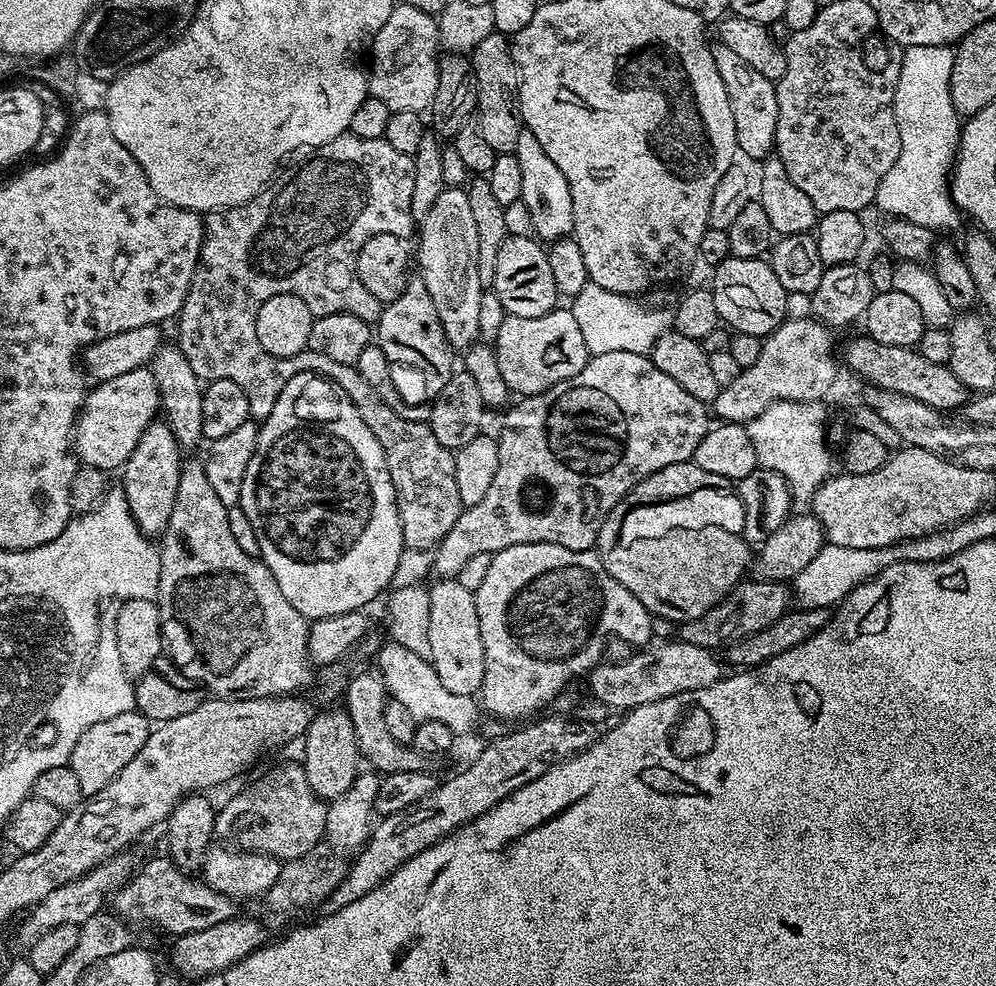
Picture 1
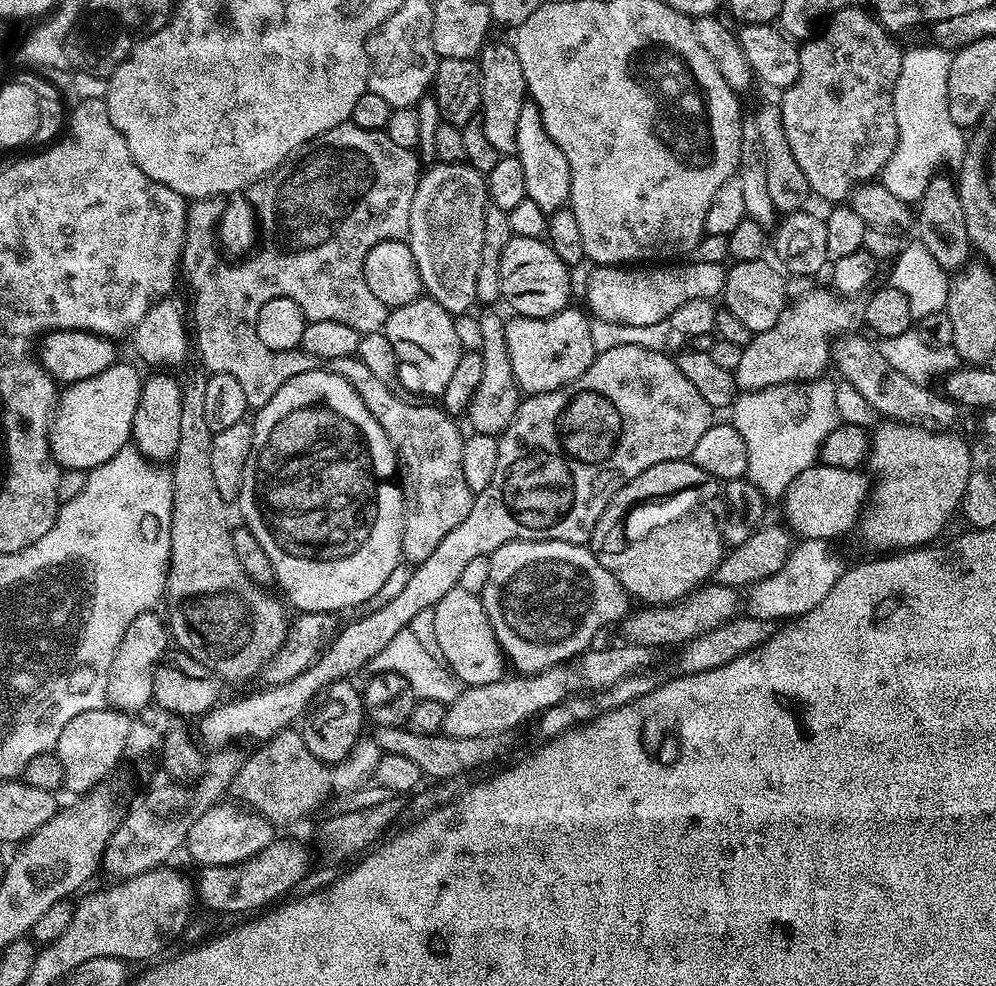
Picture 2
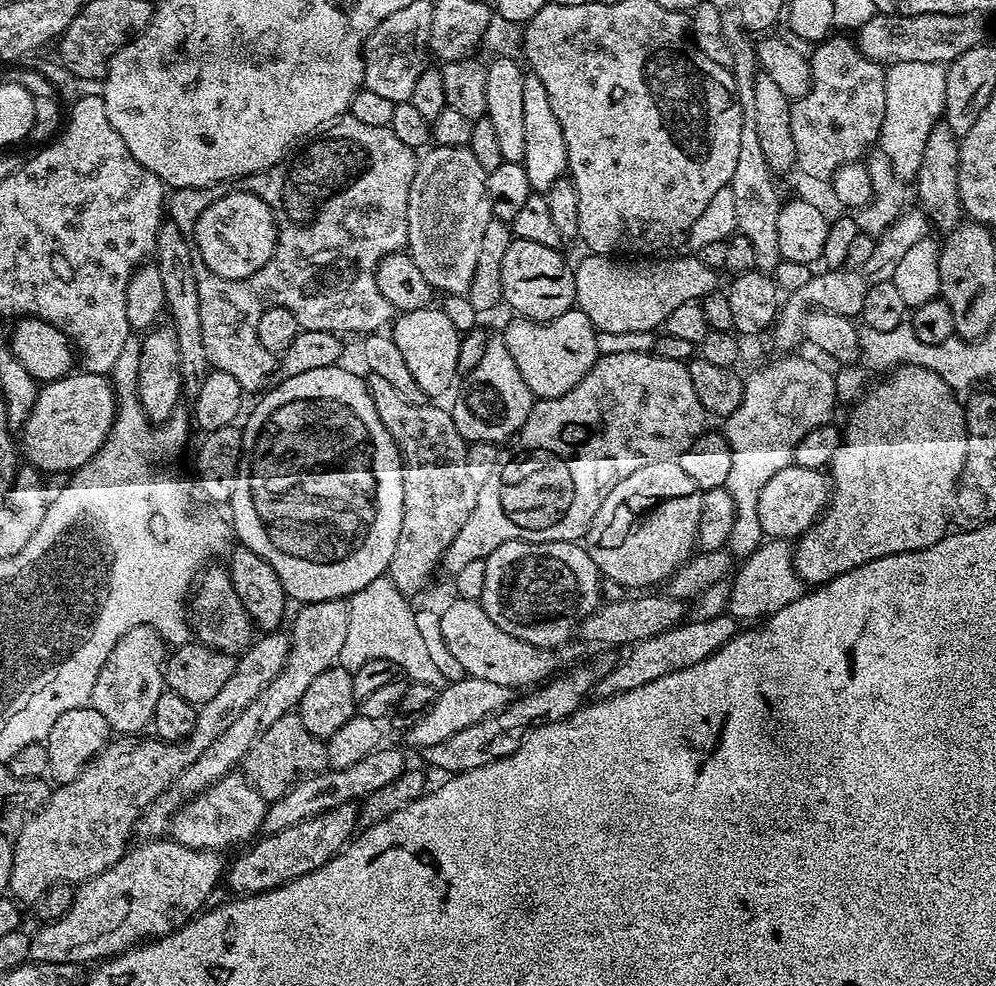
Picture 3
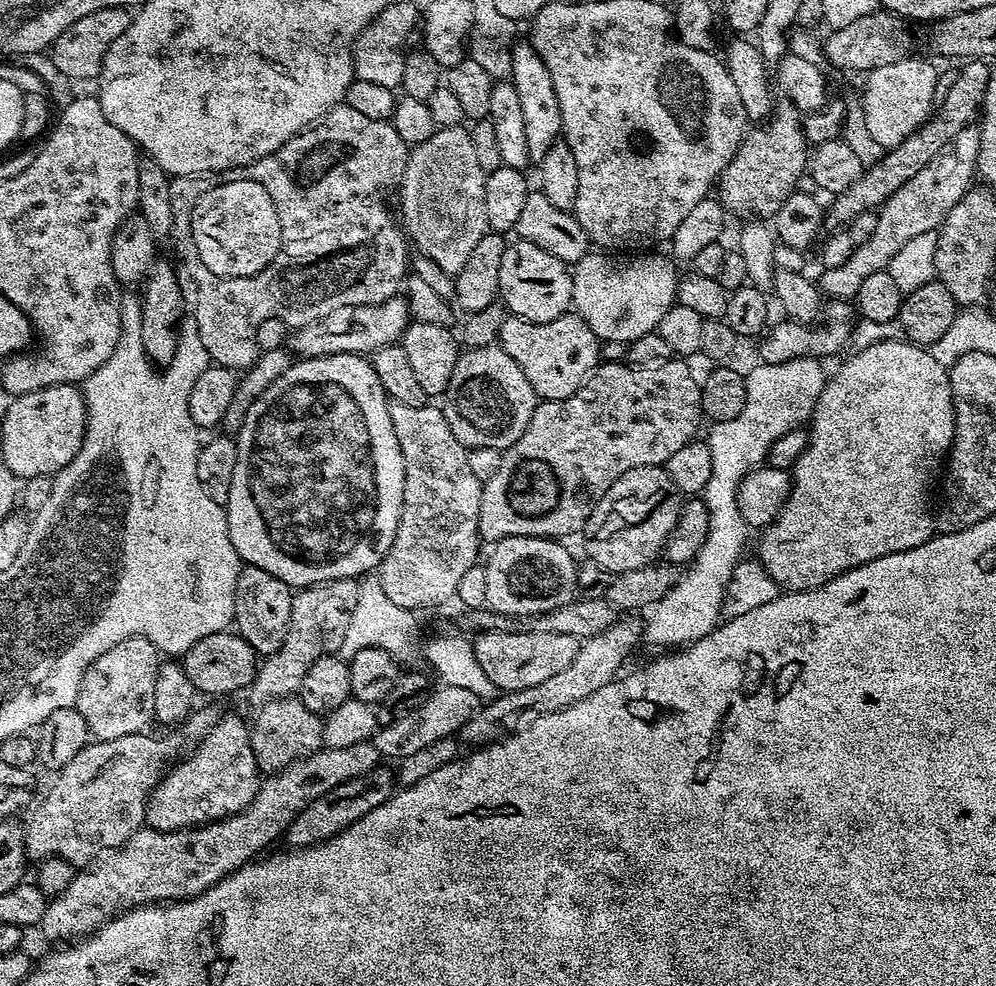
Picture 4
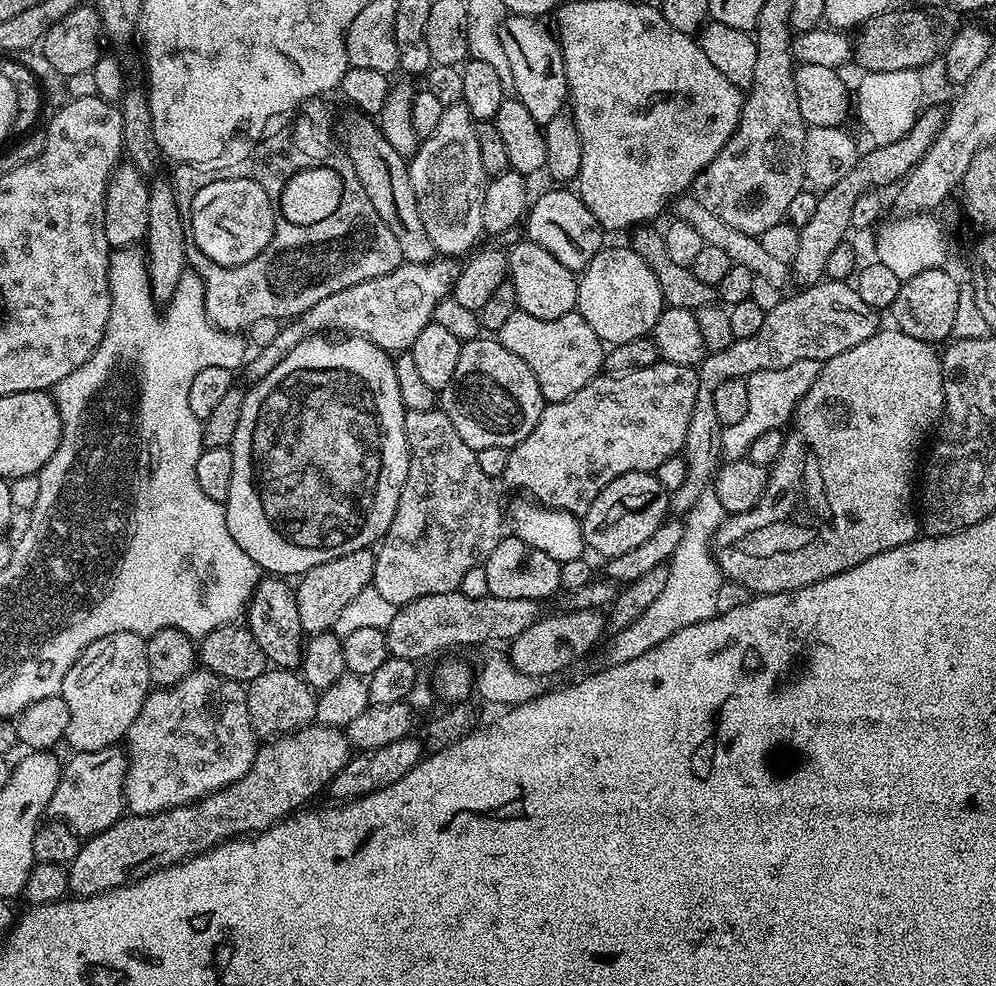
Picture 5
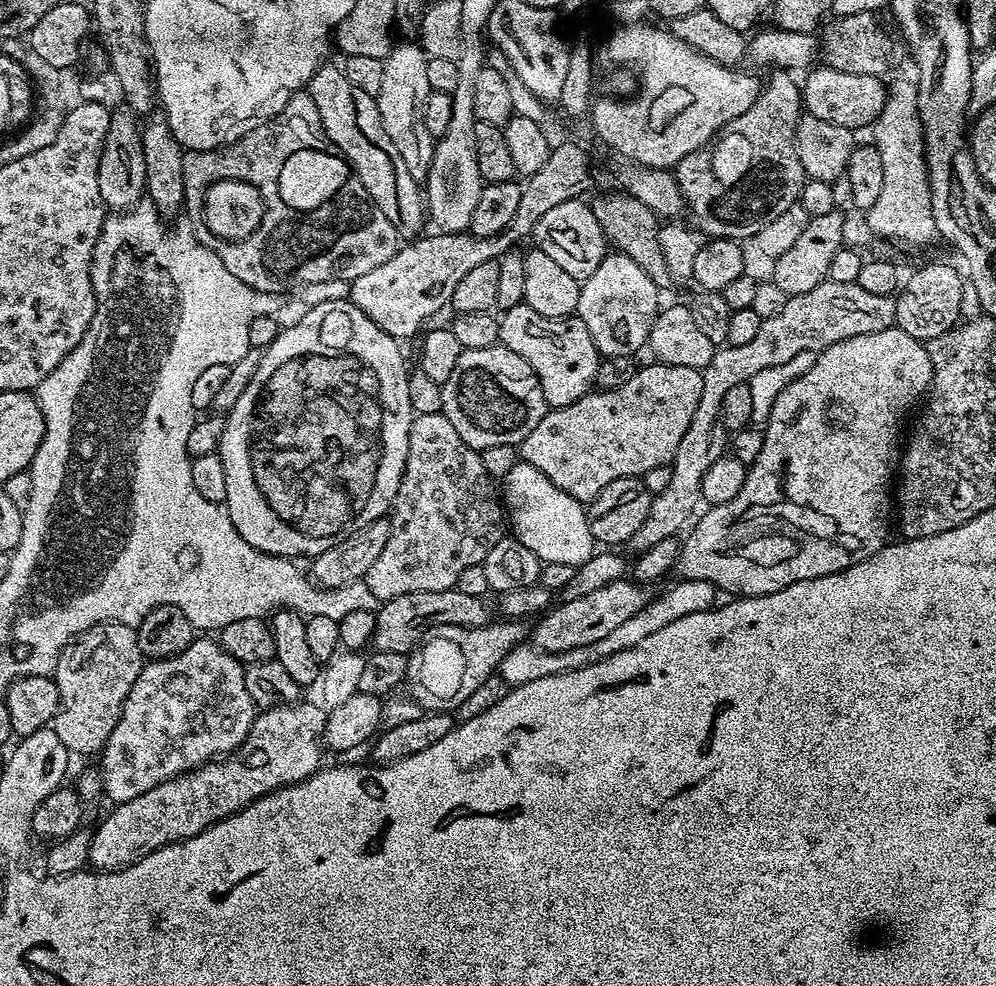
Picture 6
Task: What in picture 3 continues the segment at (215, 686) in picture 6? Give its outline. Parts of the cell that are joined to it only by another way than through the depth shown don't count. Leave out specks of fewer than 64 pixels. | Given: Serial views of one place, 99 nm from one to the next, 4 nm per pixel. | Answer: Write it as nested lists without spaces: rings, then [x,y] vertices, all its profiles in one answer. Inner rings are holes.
[[[233,770],[205,792],[192,797],[172,815],[170,836],[182,846],[223,853],[224,848],[232,848],[235,844],[247,845],[263,829],[265,811],[264,797],[249,784],[247,776]]]

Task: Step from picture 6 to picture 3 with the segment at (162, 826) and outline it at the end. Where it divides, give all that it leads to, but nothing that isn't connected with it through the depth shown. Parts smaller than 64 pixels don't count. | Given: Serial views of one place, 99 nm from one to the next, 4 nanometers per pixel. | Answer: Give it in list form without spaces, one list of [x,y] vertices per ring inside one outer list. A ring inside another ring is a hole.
[[[381,746],[376,751],[366,754],[366,758],[354,762],[354,766],[315,773],[301,780],[295,787],[289,788],[285,796],[267,805],[263,831],[268,834],[281,832],[306,818],[328,812],[331,808],[363,801],[364,797],[369,796],[374,790],[390,786],[390,782],[394,782],[394,778],[398,778],[405,770],[403,754],[396,748]],[[171,838],[140,842],[135,848],[136,845],[125,852],[118,863],[110,866],[110,870],[79,885],[72,897],[70,910],[66,910],[61,920],[41,923],[40,929],[31,933],[30,957],[35,963],[91,965],[119,956],[127,948],[135,948],[153,938],[171,936],[209,903],[208,895],[215,890],[219,880],[221,883],[226,872],[226,860],[221,853],[182,846]]]

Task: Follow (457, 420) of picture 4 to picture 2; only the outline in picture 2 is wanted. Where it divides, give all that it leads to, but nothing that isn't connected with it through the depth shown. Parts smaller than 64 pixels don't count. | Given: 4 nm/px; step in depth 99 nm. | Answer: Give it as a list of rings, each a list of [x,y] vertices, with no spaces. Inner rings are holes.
[[[484,310],[484,313],[479,313],[478,316],[480,329],[482,330],[482,346],[479,351],[480,357],[482,358],[482,382],[478,382],[478,390],[474,390],[474,398],[468,407],[466,419],[472,423],[472,426],[470,426],[472,432],[481,432],[487,436],[499,437],[500,433],[506,431],[510,426],[510,422],[514,418],[514,414],[520,405],[522,393],[516,384],[516,379],[510,366],[510,356],[506,350],[505,317],[502,318],[498,313],[492,311],[496,310]]]

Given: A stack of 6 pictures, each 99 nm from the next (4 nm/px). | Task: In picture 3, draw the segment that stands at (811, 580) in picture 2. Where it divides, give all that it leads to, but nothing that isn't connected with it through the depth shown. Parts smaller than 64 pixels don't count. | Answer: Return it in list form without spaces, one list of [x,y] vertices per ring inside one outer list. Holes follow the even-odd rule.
[[[770,538],[745,557],[729,585],[727,613],[740,622],[750,618],[762,620],[799,599],[804,594],[804,583],[793,566],[793,551],[789,541]]]

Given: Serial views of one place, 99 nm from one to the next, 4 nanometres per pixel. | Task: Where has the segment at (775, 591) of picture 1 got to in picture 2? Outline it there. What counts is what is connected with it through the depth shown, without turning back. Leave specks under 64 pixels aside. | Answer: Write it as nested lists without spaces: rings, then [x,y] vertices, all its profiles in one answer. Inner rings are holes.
[[[709,582],[674,604],[640,606],[637,612],[635,609],[622,621],[622,627],[624,627],[623,639],[629,644],[637,644],[653,650],[672,647],[672,649],[675,649],[694,638],[710,634],[710,630],[718,630],[718,626],[722,626],[728,620],[736,619],[741,608],[742,596],[737,589]]]

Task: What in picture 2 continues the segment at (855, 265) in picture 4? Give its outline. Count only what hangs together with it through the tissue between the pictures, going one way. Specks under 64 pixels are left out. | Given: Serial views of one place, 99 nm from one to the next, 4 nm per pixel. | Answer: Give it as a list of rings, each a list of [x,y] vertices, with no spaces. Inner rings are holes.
[[[815,290],[798,301],[789,303],[778,314],[778,322],[770,326],[770,330],[755,333],[752,341],[741,348],[738,366],[734,373],[736,387],[741,393],[757,392],[763,388],[776,388],[780,384],[799,384],[815,380],[825,375],[824,367],[830,364],[830,345],[833,340],[845,335],[856,334],[861,331],[864,324],[864,314],[861,305],[852,298],[837,298],[830,290],[821,292]]]

